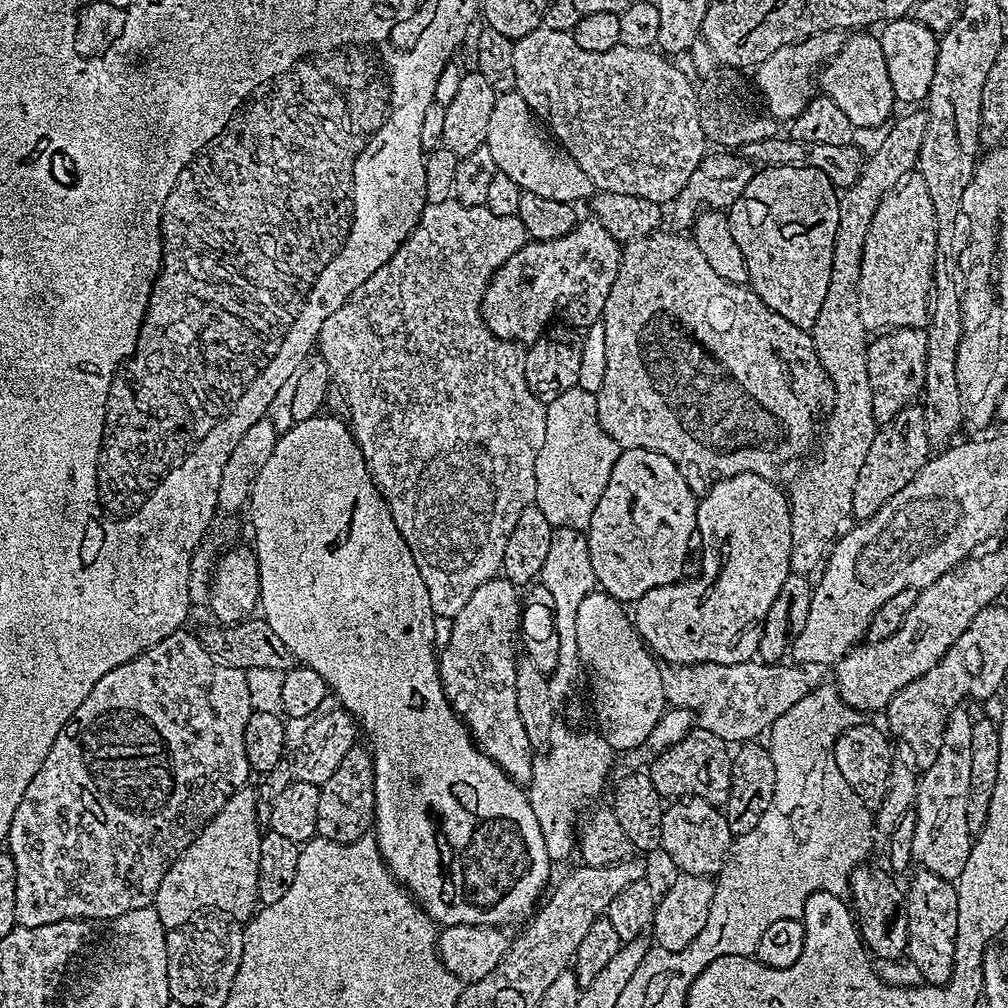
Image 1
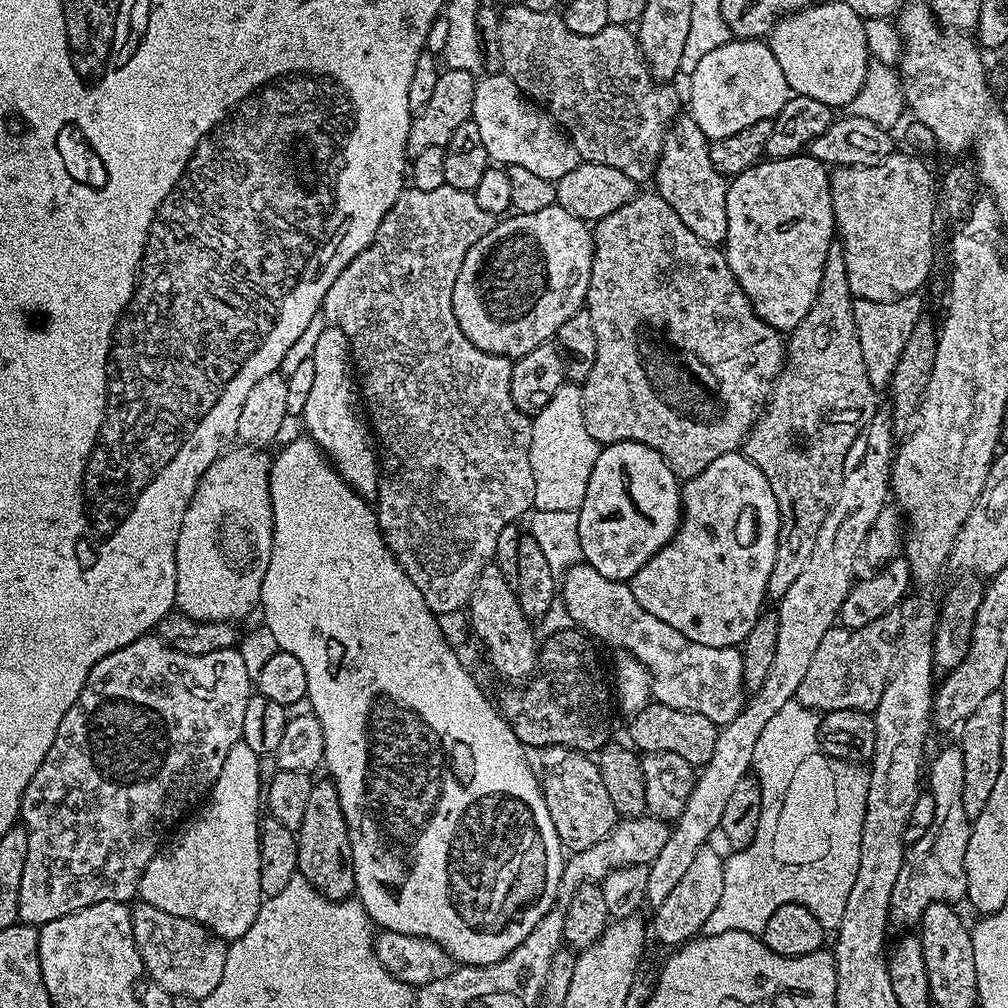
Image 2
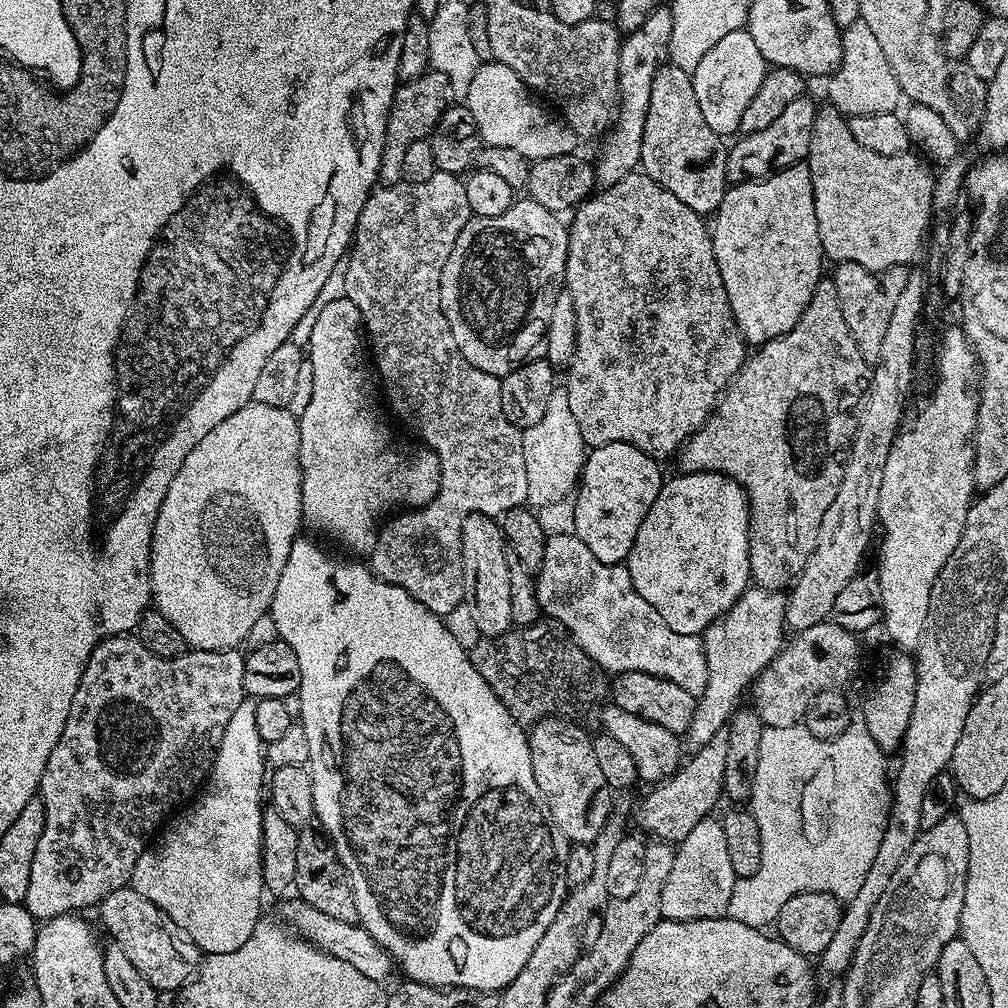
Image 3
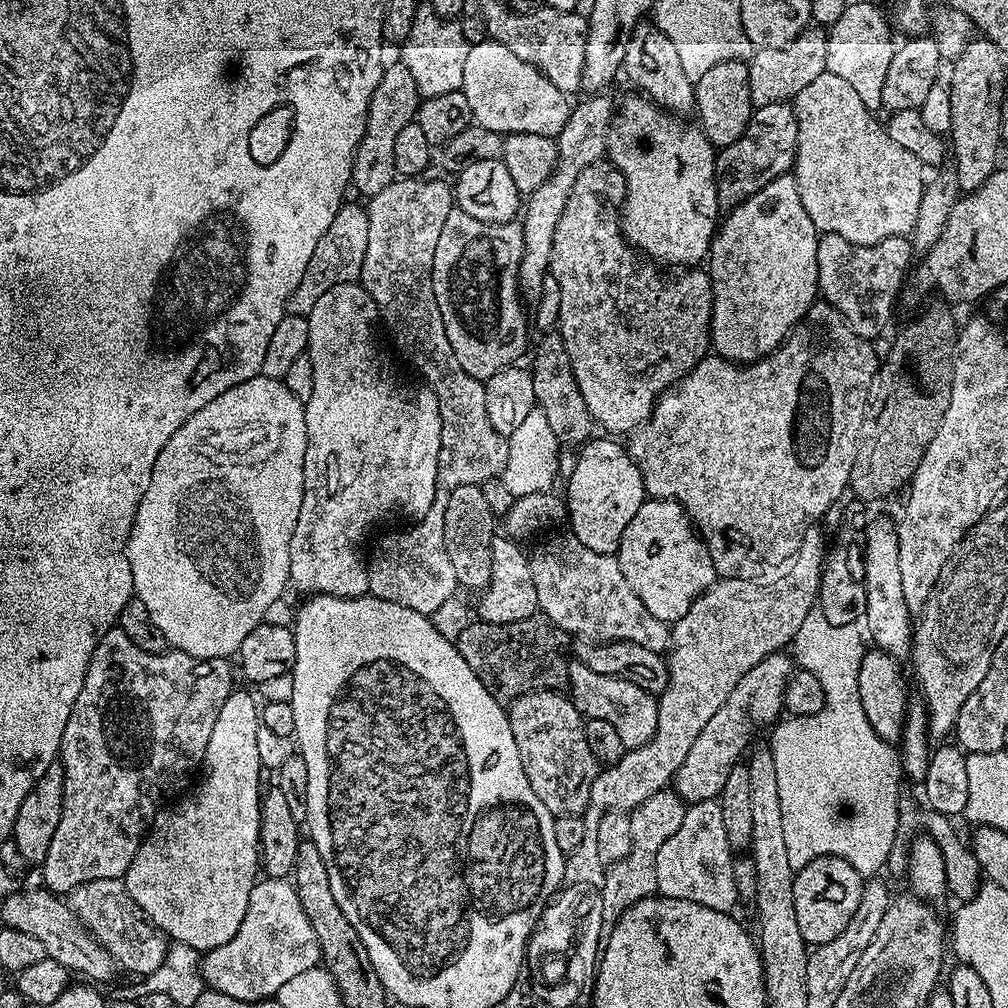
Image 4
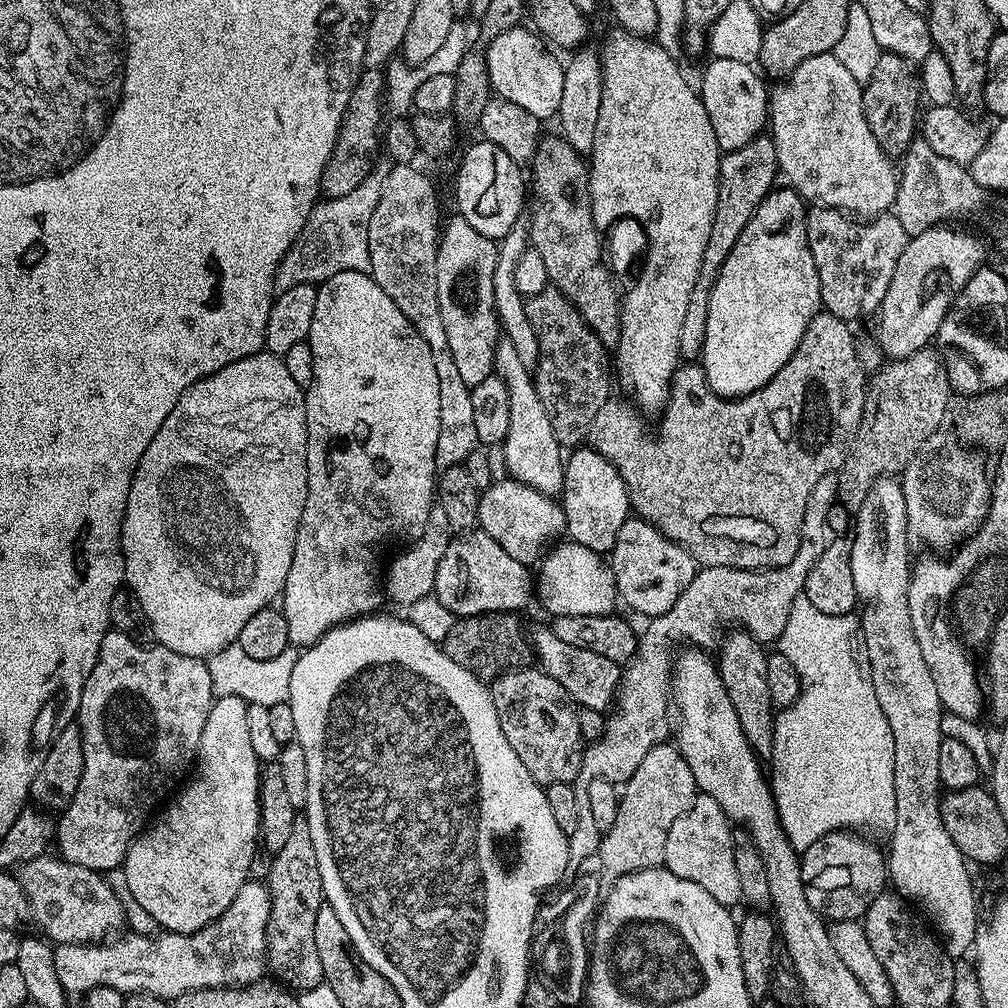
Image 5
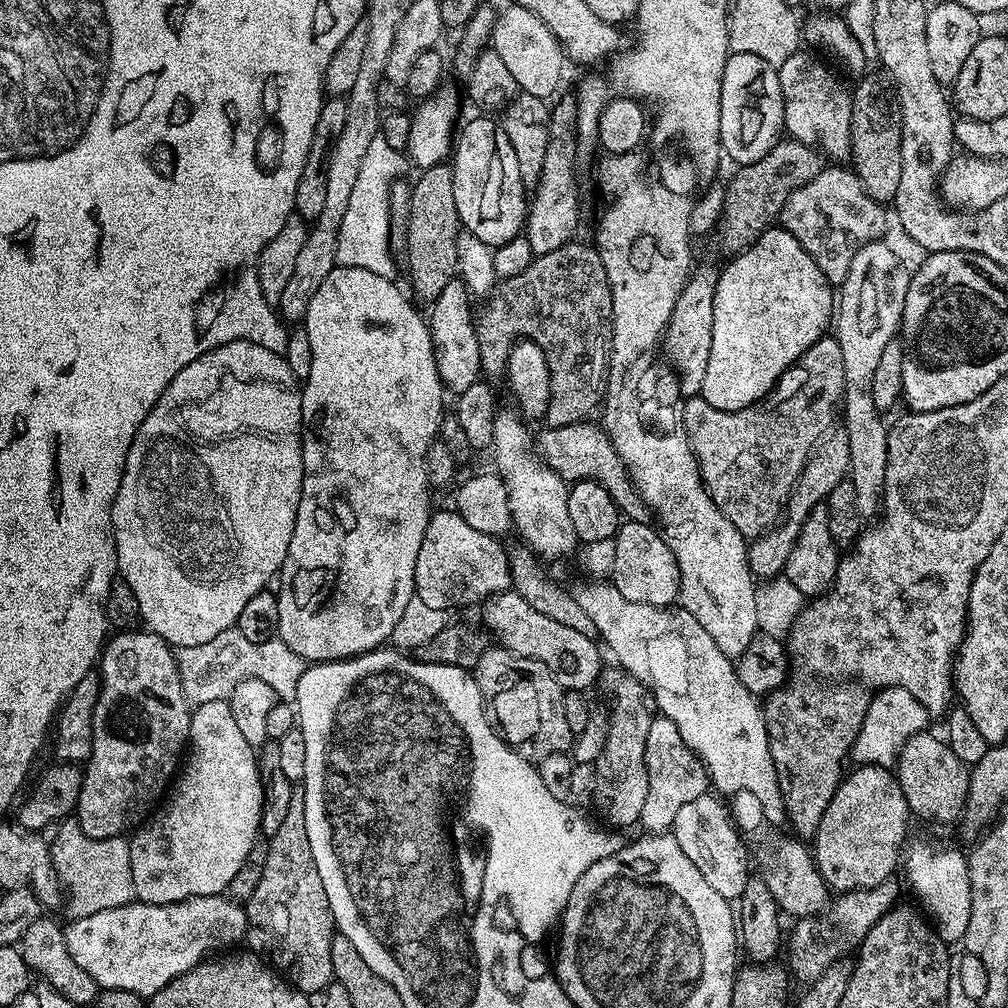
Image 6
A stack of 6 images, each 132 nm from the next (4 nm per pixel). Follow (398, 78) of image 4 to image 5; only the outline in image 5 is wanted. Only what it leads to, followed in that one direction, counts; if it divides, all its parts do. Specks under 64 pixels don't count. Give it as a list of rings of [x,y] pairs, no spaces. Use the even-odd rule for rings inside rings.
[[[364,68],[350,94],[332,157],[326,162],[322,174],[320,190],[327,199],[342,198],[342,194],[358,190],[372,169],[377,167],[376,155],[382,152],[382,125],[386,120],[385,95],[385,73],[378,68]]]

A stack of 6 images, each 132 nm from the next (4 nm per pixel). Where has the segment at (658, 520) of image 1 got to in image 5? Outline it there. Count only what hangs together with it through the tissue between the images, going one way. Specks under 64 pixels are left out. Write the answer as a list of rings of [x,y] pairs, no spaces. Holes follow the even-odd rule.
[[[590,446],[571,449],[564,461],[563,496],[565,526],[570,540],[601,554],[611,553],[618,538],[618,530],[622,530],[622,526],[630,518],[626,482],[622,482],[614,465]]]

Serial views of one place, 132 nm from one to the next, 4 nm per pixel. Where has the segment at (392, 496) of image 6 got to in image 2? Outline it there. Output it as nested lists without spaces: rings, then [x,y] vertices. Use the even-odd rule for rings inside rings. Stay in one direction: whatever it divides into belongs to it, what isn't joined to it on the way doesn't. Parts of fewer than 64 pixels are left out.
[[[335,326],[325,329],[310,352],[314,362],[314,387],[306,400],[302,423],[308,427],[307,435],[332,461],[340,477],[361,496],[372,498],[378,492],[378,452],[370,435],[369,421],[362,415],[362,396],[354,375],[348,336]]]

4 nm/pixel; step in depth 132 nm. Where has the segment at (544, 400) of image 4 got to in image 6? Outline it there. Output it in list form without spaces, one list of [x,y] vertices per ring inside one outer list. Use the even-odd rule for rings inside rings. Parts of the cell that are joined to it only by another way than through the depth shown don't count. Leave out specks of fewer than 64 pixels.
[[[573,242],[550,250],[550,254],[535,257],[522,270],[508,280],[500,280],[487,297],[488,305],[478,320],[478,350],[480,371],[498,377],[505,371],[507,356],[512,345],[523,338],[533,340],[542,348],[550,372],[550,400],[546,424],[549,428],[570,426],[589,419],[592,411],[599,409],[608,375],[608,354],[612,346],[612,295],[606,278],[606,266],[591,243]]]

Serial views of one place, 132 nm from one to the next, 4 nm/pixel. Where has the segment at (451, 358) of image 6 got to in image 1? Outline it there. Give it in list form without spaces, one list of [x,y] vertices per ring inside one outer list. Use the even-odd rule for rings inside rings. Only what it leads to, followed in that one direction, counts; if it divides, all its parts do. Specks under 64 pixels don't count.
[[[595,218],[587,219],[577,222],[569,232],[562,234],[562,238],[526,242],[517,252],[510,254],[506,262],[502,262],[500,269],[489,280],[480,303],[482,318],[498,339],[515,340],[521,346],[533,344],[553,323],[552,315],[555,314],[560,299],[571,292],[580,299],[580,312],[584,315],[585,325],[597,323],[603,317],[610,286],[614,286],[614,278],[618,278],[622,244],[609,234],[602,222]]]

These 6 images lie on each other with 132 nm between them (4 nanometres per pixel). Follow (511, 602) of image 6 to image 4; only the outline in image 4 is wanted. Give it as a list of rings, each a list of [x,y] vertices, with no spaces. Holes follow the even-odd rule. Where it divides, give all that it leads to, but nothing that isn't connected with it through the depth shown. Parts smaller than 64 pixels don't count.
[[[576,658],[568,666],[567,691],[572,705],[588,720],[610,722],[618,730],[625,749],[640,748],[656,733],[658,726],[658,700],[653,693],[642,690],[635,680],[610,674],[597,674]]]

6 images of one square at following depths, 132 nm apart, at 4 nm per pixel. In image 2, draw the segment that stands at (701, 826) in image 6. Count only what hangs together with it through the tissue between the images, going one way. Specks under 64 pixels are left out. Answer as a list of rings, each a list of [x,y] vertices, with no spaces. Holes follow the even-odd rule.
[[[705,846],[694,854],[694,862],[686,869],[686,875],[674,886],[674,891],[662,902],[660,908],[655,909],[650,928],[664,944],[679,946],[687,944],[697,934],[704,932],[704,923],[710,914],[714,914],[714,906],[718,906],[718,898],[722,898],[722,878],[724,877],[725,857],[719,856],[712,846]]]

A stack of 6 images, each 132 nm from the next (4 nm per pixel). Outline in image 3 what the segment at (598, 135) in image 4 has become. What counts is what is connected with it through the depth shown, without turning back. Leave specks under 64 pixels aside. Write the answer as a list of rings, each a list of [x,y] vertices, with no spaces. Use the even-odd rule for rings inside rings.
[[[671,7],[655,8],[638,26],[638,30],[627,33],[620,41],[618,54],[618,90],[620,102],[618,115],[606,135],[599,141],[600,157],[594,160],[596,184],[607,186],[626,178],[626,174],[640,168],[642,154],[642,130],[646,122],[646,110],[650,102],[650,85],[654,74],[668,60],[670,34],[674,30],[674,18]]]

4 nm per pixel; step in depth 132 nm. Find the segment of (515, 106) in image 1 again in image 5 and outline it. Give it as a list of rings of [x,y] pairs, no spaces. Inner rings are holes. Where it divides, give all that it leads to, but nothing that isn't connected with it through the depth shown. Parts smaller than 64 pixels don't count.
[[[527,27],[511,28],[487,41],[488,52],[483,57],[488,67],[488,82],[499,99],[514,102],[514,106],[522,106],[522,110],[530,110],[540,121],[548,122],[562,106],[564,64],[556,61],[557,53],[548,52],[549,45]]]

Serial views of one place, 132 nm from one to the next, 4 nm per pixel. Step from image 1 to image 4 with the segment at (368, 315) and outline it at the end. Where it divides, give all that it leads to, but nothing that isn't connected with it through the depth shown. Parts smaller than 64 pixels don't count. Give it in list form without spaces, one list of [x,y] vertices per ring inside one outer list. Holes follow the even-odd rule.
[[[398,178],[390,186],[386,186],[382,194],[367,201],[368,245],[366,258],[362,258],[362,270],[358,282],[367,290],[370,298],[374,298],[383,327],[388,327],[396,335],[396,340],[404,347],[409,362],[424,375],[423,383],[434,390],[442,414],[442,446],[438,454],[438,482],[434,506],[430,506],[426,518],[405,527],[408,528],[405,532],[392,532],[377,542],[376,549],[370,552],[366,560],[368,592],[386,602],[394,602],[398,606],[406,606],[418,614],[431,617],[432,612],[438,610],[442,602],[446,602],[446,598],[455,596],[458,592],[454,565],[446,554],[444,506],[452,491],[458,486],[471,484],[482,486],[487,480],[503,477],[508,457],[508,441],[494,430],[494,426],[490,426],[490,418],[486,415],[484,381],[466,374],[466,370],[458,366],[458,358],[454,358],[454,349],[450,347],[450,338],[446,338],[446,326],[442,326],[442,314],[434,298],[432,267],[434,250],[442,234],[442,225],[446,222],[446,214],[450,214],[454,206],[454,192],[442,181],[428,179]]]

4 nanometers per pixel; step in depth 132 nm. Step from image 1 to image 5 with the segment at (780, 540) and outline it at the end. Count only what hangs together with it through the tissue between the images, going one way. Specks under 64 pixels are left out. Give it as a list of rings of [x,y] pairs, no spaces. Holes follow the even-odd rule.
[[[629,518],[622,526],[622,530],[618,530],[618,538],[610,553],[610,565],[616,579],[617,597],[623,602],[625,600],[634,611],[641,612],[644,618],[666,614],[666,610],[670,610],[670,606],[674,606],[674,602],[678,602],[682,590],[686,590],[686,586],[690,586],[690,582],[698,571],[696,560],[682,545],[675,544],[650,522],[639,518]]]

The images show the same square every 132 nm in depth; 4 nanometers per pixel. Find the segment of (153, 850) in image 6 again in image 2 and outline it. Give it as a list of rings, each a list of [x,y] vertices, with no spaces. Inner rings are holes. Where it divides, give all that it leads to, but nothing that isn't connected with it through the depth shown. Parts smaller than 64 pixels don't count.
[[[241,742],[232,747],[230,754],[226,756],[226,766],[222,768],[222,774],[218,778],[218,782],[213,786],[207,799],[203,801],[202,807],[195,813],[197,816],[192,821],[190,821],[191,819],[187,821],[187,824],[189,823],[188,829],[181,834],[180,844],[174,845],[173,848],[165,847],[163,850],[157,852],[156,857],[150,862],[150,866],[146,866],[146,870],[140,879],[140,891],[138,893],[139,899],[143,903],[154,906],[158,910],[166,910],[166,914],[174,914],[178,918],[192,920],[195,924],[203,924],[209,932],[214,933],[225,942],[239,940],[241,936],[246,934],[246,930],[250,930],[254,918],[260,913],[262,903],[262,893],[260,890],[260,822],[262,819],[260,764],[262,764],[261,757],[256,756],[254,750],[250,750],[250,746],[246,746]]]

